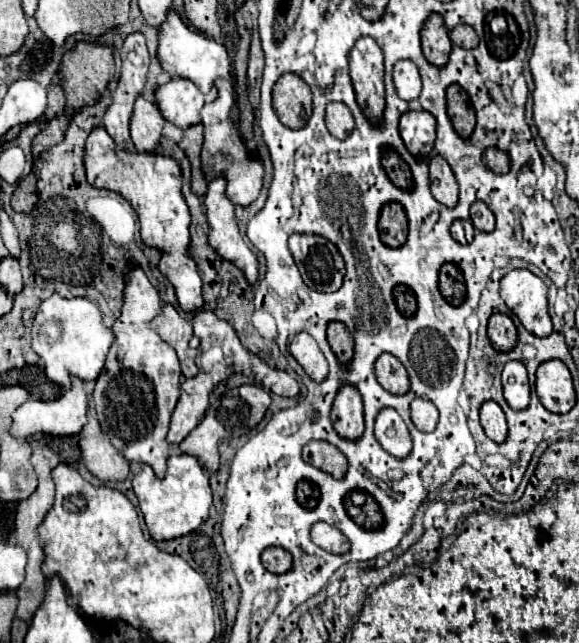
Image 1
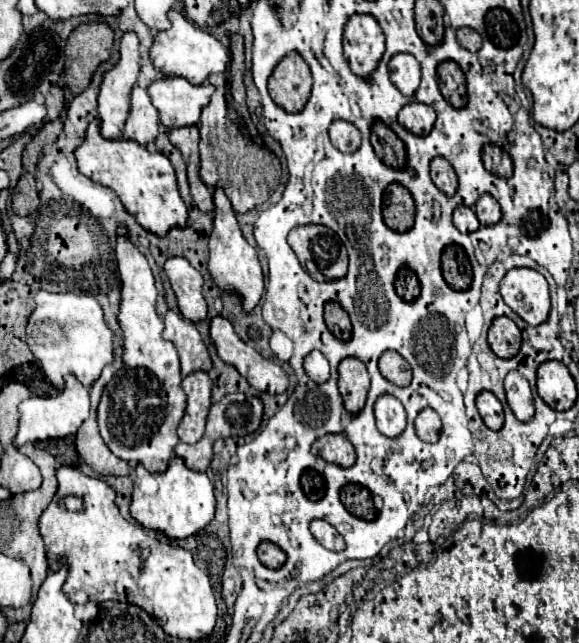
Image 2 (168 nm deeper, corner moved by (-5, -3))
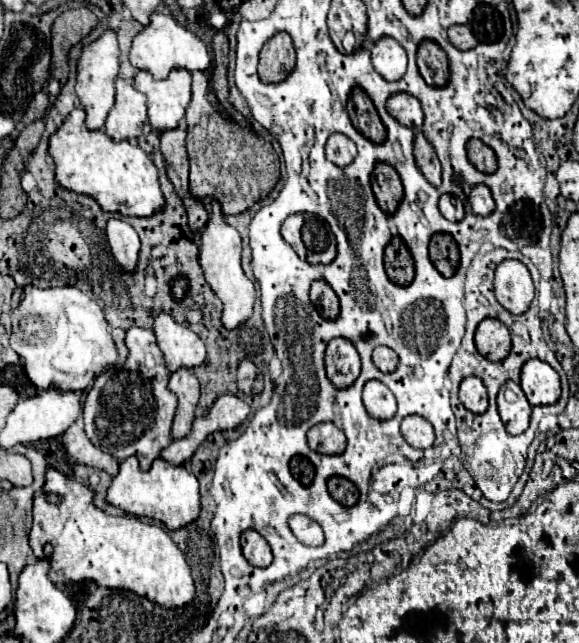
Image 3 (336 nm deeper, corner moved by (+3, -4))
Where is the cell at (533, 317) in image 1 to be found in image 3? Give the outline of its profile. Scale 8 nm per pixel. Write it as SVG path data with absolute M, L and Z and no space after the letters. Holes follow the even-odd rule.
M502 260L494 278L496 300L514 316L526 312L534 298L534 284L528 268L520 260Z

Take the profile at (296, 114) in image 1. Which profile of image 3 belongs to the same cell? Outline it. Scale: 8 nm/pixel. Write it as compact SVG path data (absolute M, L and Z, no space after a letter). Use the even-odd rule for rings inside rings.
M278 32L274 34L260 50L260 64L258 74L260 80L284 80L294 64L294 44L290 34Z

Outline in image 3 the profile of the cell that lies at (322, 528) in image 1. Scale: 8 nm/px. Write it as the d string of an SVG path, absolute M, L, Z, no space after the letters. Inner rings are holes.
M294 514L288 518L288 526L292 534L306 546L320 546L324 542L324 534L318 522L310 520L304 514Z

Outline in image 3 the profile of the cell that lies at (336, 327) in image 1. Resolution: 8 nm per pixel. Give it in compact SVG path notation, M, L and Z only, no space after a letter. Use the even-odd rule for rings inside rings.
M314 280L312 282L312 288L310 288L310 300L314 302L316 310L324 316L324 318L330 318L334 320L338 316L338 296L334 294L334 290L330 288L328 282L324 280Z

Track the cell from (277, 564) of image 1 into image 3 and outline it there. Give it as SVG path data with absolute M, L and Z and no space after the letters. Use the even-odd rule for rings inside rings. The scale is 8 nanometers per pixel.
M246 530L240 536L240 544L242 544L242 554L244 558L258 568L266 568L272 562L272 550L268 546L268 542L256 532L256 530Z

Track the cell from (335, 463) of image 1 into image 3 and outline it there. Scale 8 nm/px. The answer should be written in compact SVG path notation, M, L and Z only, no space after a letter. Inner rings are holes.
M320 422L308 430L308 444L320 454L340 454L346 448L346 436L332 422Z

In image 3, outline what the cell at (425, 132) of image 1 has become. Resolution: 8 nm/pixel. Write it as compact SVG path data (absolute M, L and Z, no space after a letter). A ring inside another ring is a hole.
M398 92L398 94L392 94L386 102L386 110L390 116L394 116L400 124L412 128L412 130L420 130L422 128L422 108L420 108L420 102L406 94L406 92Z

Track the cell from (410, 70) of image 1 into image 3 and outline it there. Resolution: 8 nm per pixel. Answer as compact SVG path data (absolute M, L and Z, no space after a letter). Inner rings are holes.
M382 36L372 46L372 64L386 80L400 80L406 72L406 52L390 36Z

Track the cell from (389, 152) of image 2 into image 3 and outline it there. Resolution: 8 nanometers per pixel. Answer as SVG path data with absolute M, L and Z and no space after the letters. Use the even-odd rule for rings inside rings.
M352 88L350 92L350 98L348 98L348 114L350 114L350 120L354 124L354 128L372 138L374 142L384 142L386 140L386 128L372 104L372 100L364 94L362 88Z

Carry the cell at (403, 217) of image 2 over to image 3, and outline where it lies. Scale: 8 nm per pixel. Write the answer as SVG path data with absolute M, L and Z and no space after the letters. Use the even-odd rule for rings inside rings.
M386 162L376 164L372 172L372 190L384 212L394 212L404 194L398 172Z

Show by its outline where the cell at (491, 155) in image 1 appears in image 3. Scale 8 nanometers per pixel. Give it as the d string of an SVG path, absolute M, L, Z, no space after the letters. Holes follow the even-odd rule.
M468 140L466 144L466 150L468 150L468 160L480 170L480 172L496 172L498 164L496 164L496 156L494 156L494 150L488 148L484 142L480 140Z

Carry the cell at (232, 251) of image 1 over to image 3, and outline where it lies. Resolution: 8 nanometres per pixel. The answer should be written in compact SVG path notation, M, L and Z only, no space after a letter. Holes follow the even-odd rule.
M216 200L212 202L212 216L200 234L202 234L202 244L199 244L199 263L204 270L204 278L206 278L208 286L214 290L214 294L224 304L222 326L232 330L252 316L252 308L254 308L254 300L256 300L254 284L246 278L246 274L242 272L242 266L240 266L242 238L236 232L236 228L232 228L224 222L220 204Z

